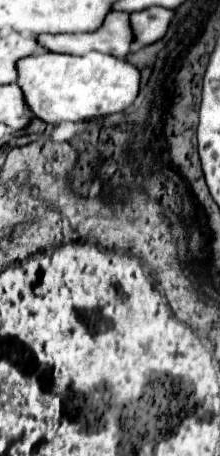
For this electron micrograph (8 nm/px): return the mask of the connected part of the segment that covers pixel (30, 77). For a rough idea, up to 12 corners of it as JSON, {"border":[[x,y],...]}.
{"border":[[101,52],[33,54],[17,84],[35,118],[125,112],[139,70]]}

